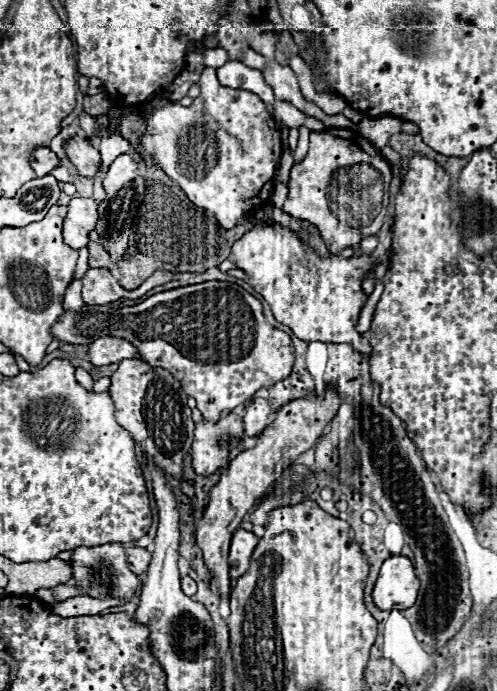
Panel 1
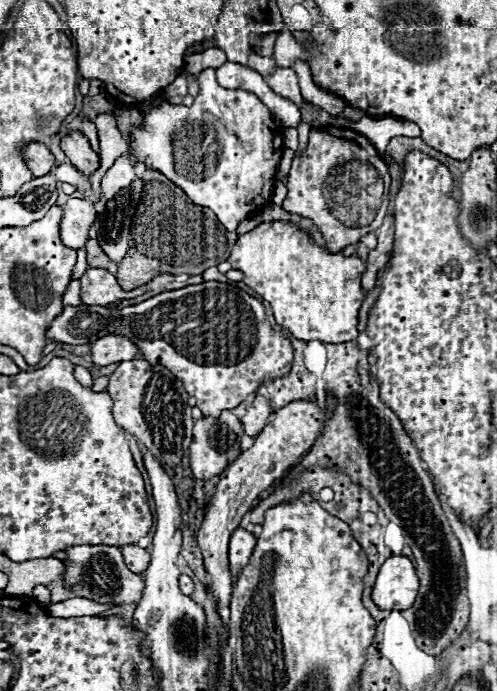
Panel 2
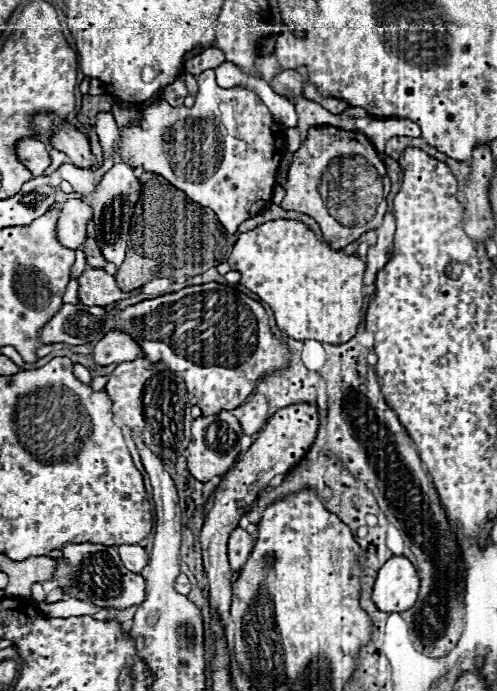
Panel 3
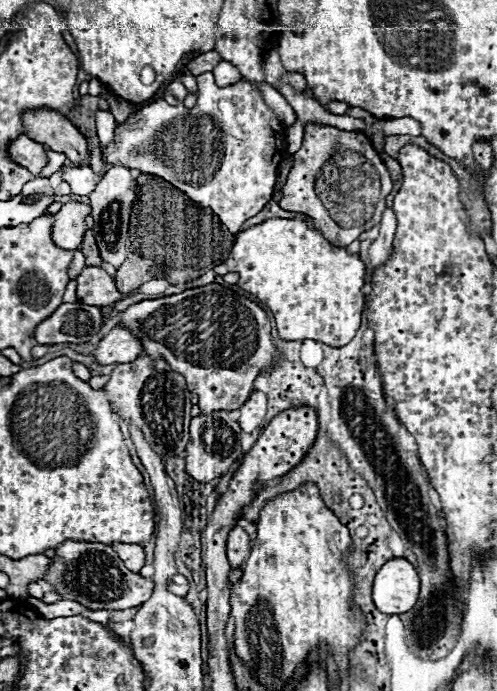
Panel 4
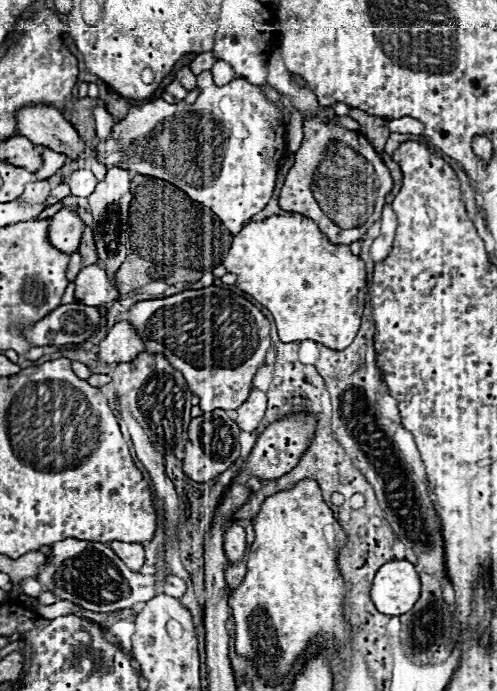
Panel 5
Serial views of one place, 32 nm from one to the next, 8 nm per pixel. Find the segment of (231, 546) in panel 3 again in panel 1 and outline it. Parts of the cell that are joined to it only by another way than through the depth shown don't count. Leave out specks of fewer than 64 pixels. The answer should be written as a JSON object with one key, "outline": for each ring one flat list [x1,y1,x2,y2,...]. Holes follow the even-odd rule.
{"outline":[[238,528,232,534,232,542,230,542,230,556,228,556,228,564,230,564,230,578,240,578,248,564,250,564,250,556,254,552,258,544,258,536]]}

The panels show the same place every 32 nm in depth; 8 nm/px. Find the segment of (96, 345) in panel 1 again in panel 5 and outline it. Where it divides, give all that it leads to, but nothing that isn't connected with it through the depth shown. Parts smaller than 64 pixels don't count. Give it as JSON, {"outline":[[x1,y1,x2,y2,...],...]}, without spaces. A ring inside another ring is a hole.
{"outline":[[116,322,108,336,98,344,98,358,106,364,118,364,124,360,134,360,136,352,144,350,144,340,140,338,138,330,126,322]]}

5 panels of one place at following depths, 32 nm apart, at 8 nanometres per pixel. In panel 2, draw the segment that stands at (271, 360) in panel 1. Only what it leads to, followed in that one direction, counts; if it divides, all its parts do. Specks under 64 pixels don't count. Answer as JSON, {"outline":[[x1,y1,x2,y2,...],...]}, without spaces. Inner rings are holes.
{"outline":[[204,282,162,292,122,310,86,304,76,308,64,306,48,326,46,338,76,346,90,344,110,332,128,336,150,364,164,364,174,376,180,376,186,392,198,400,198,408,204,416,220,416,222,410,234,410,254,394,262,382,286,374,292,366,288,336,272,330,262,302,224,282]]}

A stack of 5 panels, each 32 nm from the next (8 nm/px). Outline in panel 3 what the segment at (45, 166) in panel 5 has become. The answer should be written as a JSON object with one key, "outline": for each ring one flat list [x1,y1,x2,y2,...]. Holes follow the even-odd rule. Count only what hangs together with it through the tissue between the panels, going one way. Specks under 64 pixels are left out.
{"outline":[[50,148,48,152,50,152,50,158,52,158,52,166,48,170,44,170,44,176,50,176,52,172,56,172,56,168,60,168,66,162,66,156,62,152,58,152,54,148]]}

